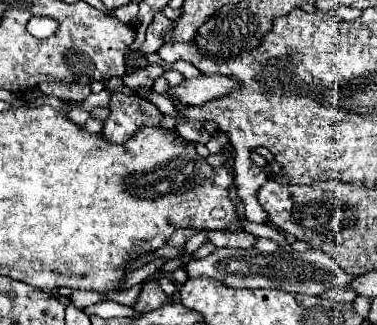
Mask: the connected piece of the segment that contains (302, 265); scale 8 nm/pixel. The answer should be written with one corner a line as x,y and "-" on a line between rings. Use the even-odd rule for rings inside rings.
220,248
202,260
188,262
186,272
192,278
194,276
216,278
228,284
230,288
274,288
308,296
320,296
322,292
332,288
346,288
352,280
356,280
354,274
344,272
338,266
338,262
332,260
328,254
318,250
296,252
292,248
282,248
274,254
262,254
254,248

